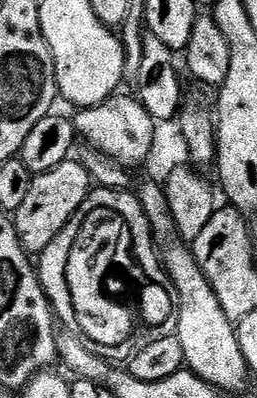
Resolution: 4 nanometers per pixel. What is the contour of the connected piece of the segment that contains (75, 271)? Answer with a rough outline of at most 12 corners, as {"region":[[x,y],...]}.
{"region":[[91,190],[36,259],[57,322],[100,297],[178,307],[137,194]]}

